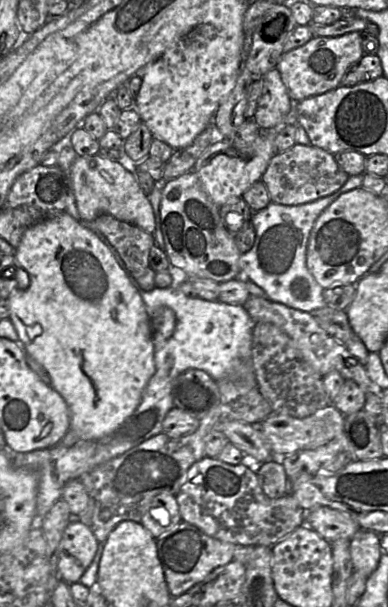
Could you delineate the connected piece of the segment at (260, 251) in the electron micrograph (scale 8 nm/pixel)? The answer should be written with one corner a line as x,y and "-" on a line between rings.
363,175
349,176
347,182
335,193
300,205
282,205
271,202
253,212
251,224
255,229
255,242
239,259
240,274
262,288
266,297
288,307
312,312
327,304
323,288
307,268
307,246
311,230
320,214
341,194
362,187

